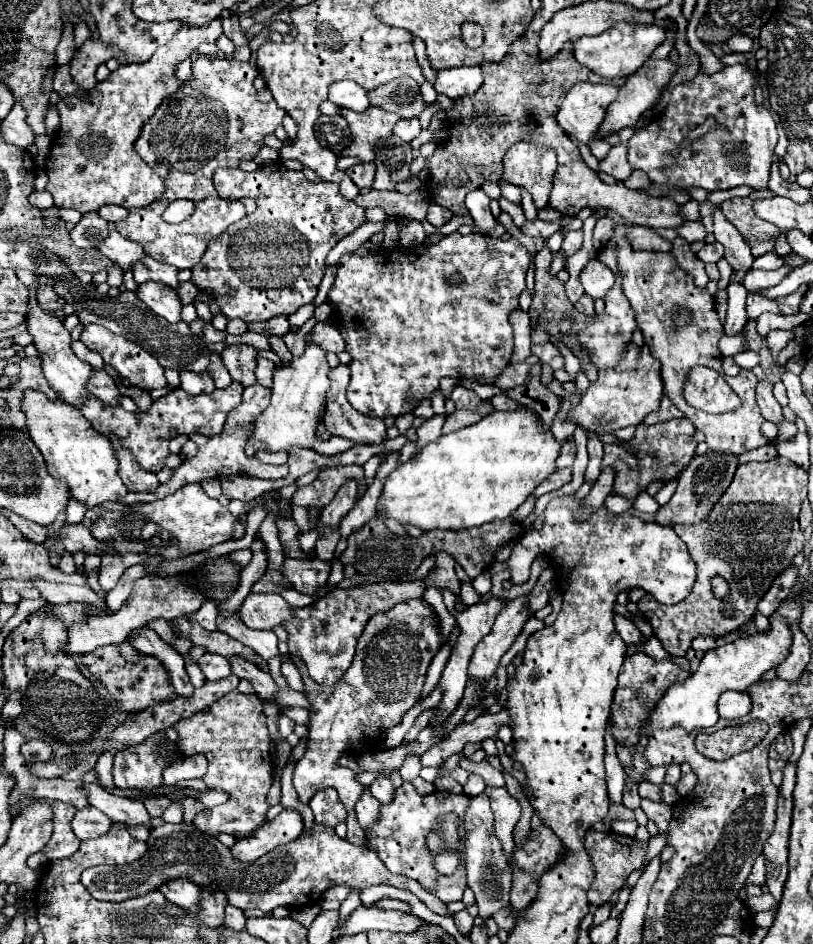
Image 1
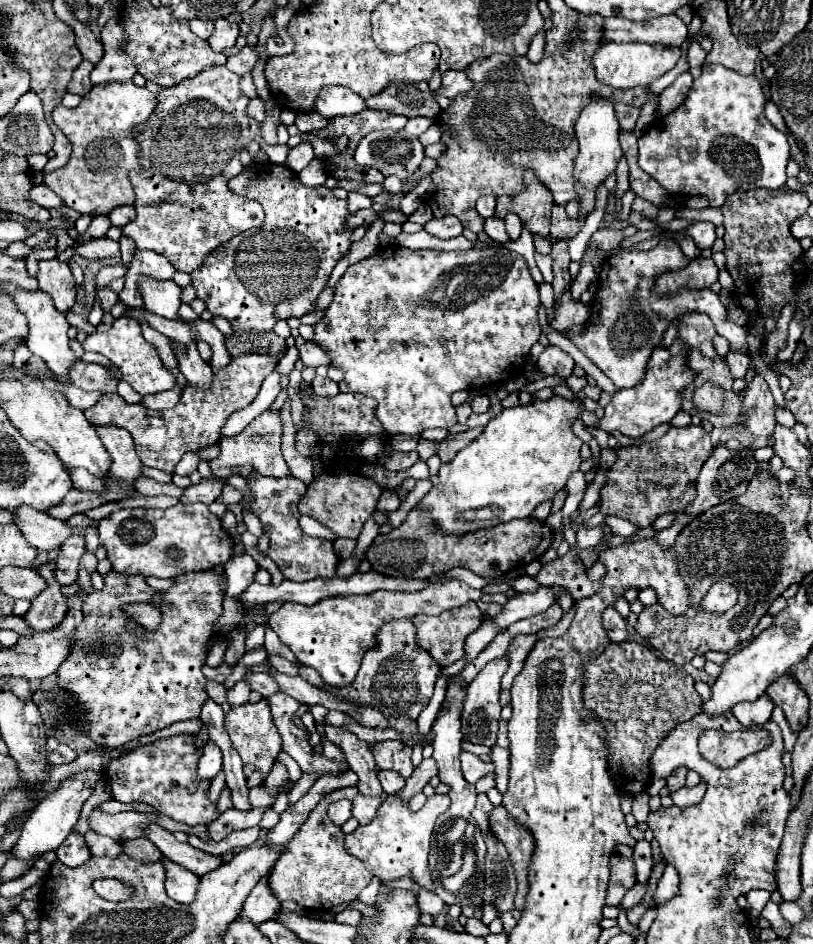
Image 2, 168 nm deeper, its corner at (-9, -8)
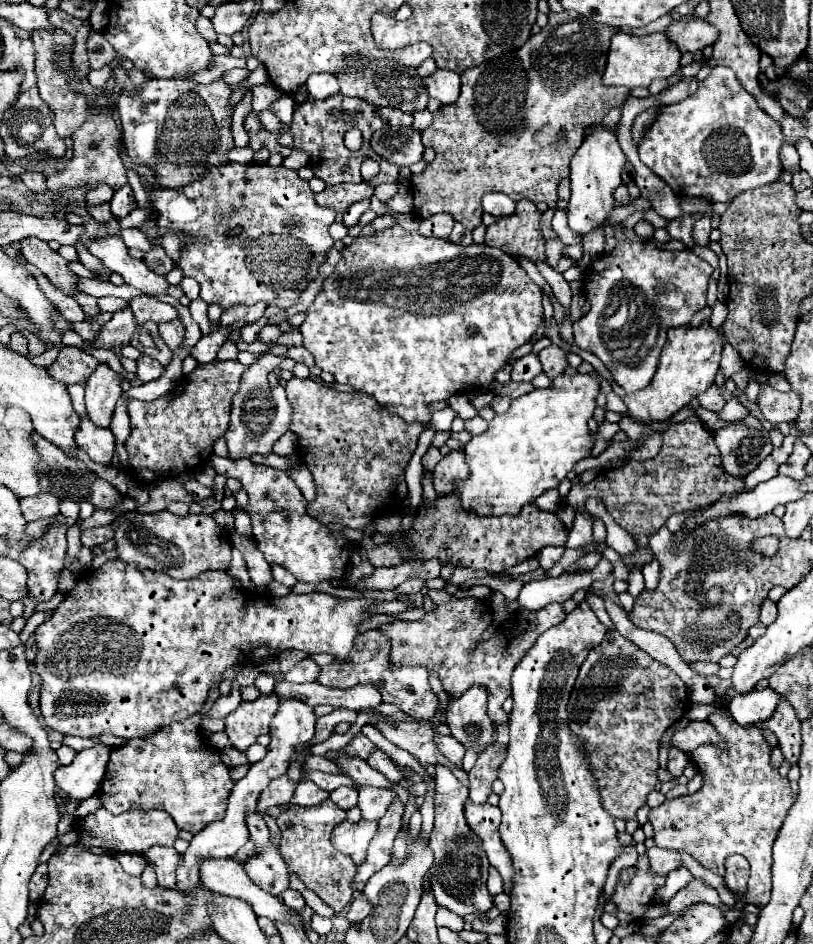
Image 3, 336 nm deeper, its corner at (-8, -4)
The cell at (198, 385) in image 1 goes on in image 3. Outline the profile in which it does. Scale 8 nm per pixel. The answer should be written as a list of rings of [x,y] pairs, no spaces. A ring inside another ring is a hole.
[[[179,320],[175,322],[165,322],[165,324],[159,324],[159,334],[163,338],[163,342],[167,344],[167,348],[171,352],[177,352],[183,348],[183,340],[185,340],[185,328]]]

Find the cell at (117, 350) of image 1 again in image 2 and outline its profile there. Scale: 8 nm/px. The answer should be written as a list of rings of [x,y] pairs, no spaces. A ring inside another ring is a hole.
[[[128,316],[116,318],[108,332],[94,332],[94,334],[90,334],[82,346],[84,346],[86,352],[100,352],[100,354],[104,354],[114,366],[120,368],[124,380],[142,396],[158,394],[162,390],[172,390],[174,384],[176,384],[174,374],[162,364],[156,348],[144,340],[142,330],[140,330],[140,322],[134,320],[134,318],[128,318]]]

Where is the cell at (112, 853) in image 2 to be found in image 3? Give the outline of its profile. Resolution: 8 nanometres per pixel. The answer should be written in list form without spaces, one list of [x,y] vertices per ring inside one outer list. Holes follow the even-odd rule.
[[[115,854],[117,862],[123,866],[123,870],[127,874],[133,874],[133,876],[139,876],[145,868],[145,862],[139,854]]]

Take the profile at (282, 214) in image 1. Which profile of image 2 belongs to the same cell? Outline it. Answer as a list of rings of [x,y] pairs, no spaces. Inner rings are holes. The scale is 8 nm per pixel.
[[[272,162],[252,164],[244,168],[238,176],[228,180],[228,188],[240,196],[258,200],[264,206],[266,218],[260,228],[242,232],[240,236],[234,236],[230,242],[226,242],[222,248],[212,250],[206,256],[204,264],[196,272],[192,272],[192,286],[196,288],[198,298],[206,302],[208,310],[214,316],[226,318],[234,330],[252,328],[266,332],[274,328],[278,318],[288,320],[292,316],[300,318],[308,314],[318,294],[324,290],[332,268],[350,248],[352,230],[344,226],[350,214],[346,200],[338,200],[330,188],[304,186],[286,164],[278,166]]]

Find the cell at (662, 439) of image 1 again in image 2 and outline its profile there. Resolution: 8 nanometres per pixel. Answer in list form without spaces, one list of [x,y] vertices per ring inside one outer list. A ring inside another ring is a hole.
[[[700,424],[672,428],[656,442],[620,448],[616,464],[608,470],[608,480],[600,490],[602,514],[630,520],[636,528],[648,528],[662,514],[678,514],[696,496],[696,476],[712,454],[712,440]]]

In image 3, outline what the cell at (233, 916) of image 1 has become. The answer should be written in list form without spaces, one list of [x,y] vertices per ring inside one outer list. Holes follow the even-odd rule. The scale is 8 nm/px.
[[[269,840],[267,846],[261,848],[259,854],[253,854],[243,864],[247,876],[271,896],[281,896],[289,888],[287,866],[279,856],[279,846]]]

